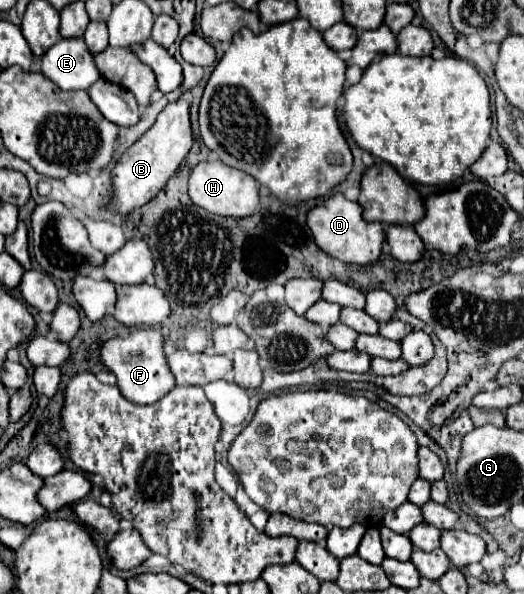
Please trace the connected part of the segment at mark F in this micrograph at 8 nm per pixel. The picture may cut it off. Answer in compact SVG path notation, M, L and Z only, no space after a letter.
M135 329L125 337L115 337L103 343L101 359L117 375L117 385L129 401L137 405L151 405L175 387L175 377L167 365L163 343L163 333L157 329Z

